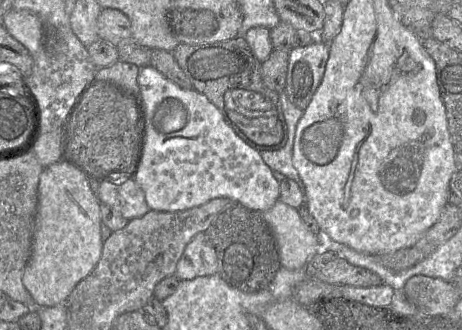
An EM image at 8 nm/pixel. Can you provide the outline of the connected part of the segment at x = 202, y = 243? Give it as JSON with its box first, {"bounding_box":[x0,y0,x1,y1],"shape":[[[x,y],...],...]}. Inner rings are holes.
{"bounding_box":[174,232,217,281],"shape":[[[200,232],[185,247],[174,275],[182,281],[216,273],[217,257],[214,248],[206,233]]]}

